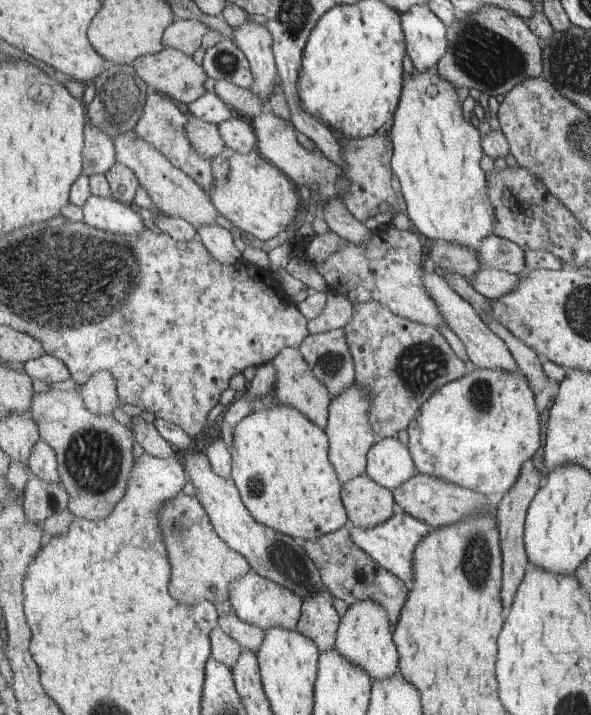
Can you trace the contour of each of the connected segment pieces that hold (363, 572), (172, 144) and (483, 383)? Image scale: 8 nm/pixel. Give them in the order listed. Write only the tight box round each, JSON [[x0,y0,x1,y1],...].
[[303,525,410,629],[135,89,214,192],[407,366,543,494]]

